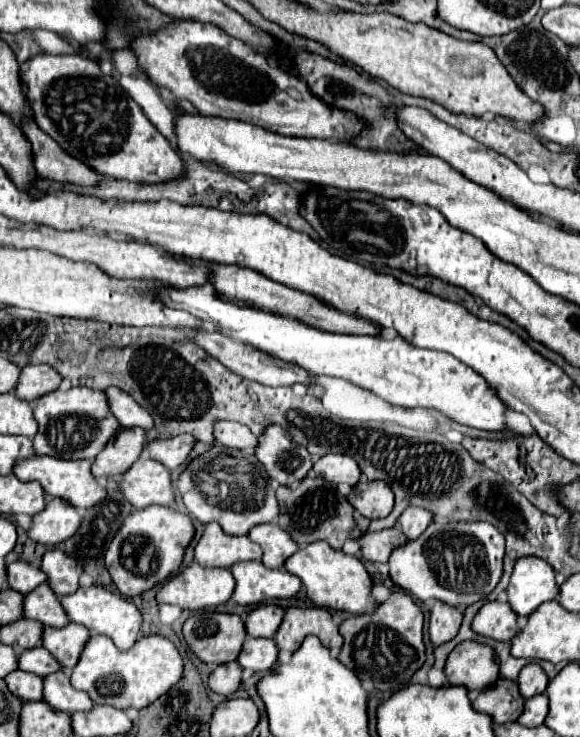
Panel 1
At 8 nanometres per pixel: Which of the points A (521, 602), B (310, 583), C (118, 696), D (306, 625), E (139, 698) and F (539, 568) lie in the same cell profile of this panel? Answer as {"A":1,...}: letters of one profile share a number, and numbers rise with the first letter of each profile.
{"A":1,"B":2,"C":3,"D":4,"E":3,"F":1}

